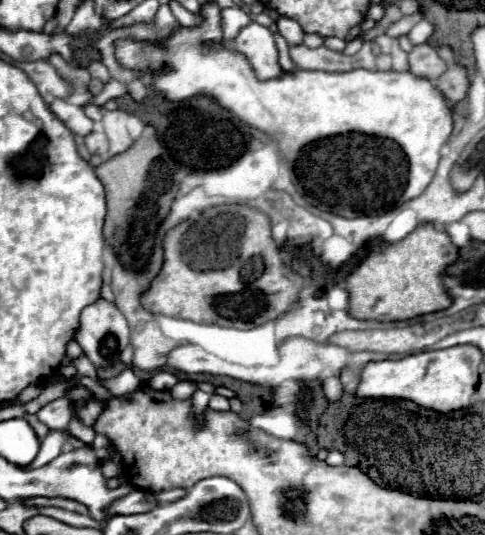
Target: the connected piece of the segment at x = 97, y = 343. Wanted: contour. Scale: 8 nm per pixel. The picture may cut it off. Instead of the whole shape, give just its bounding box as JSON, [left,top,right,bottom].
[76,299,130,367]

